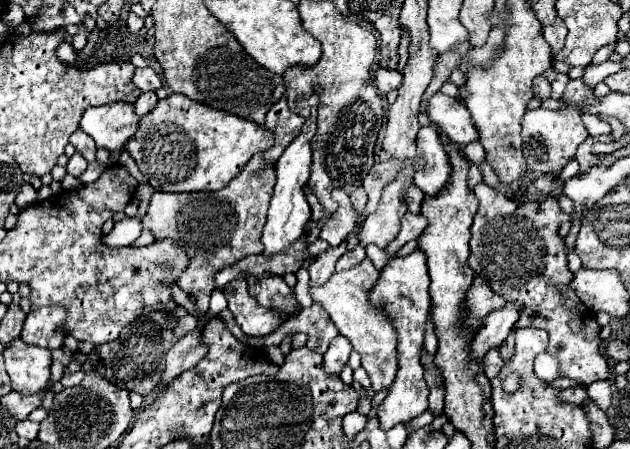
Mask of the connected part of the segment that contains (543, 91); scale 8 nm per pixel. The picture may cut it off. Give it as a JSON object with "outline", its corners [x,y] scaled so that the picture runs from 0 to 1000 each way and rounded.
{"outline":[[[854,169],[854,174],[848,178],[848,192],[844,192],[844,200],[851,200],[851,218],[857,218],[857,223],[867,223],[867,218],[873,214],[873,187],[870,187],[867,169]]]}

